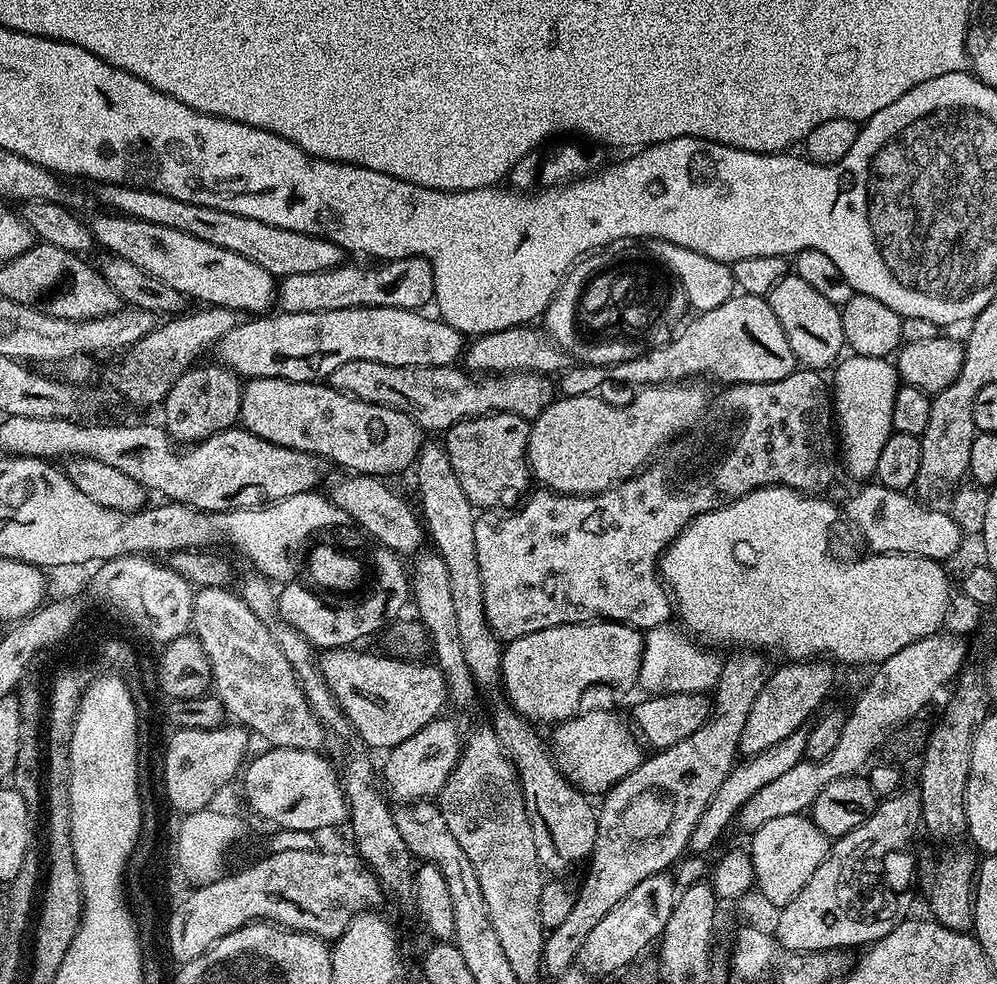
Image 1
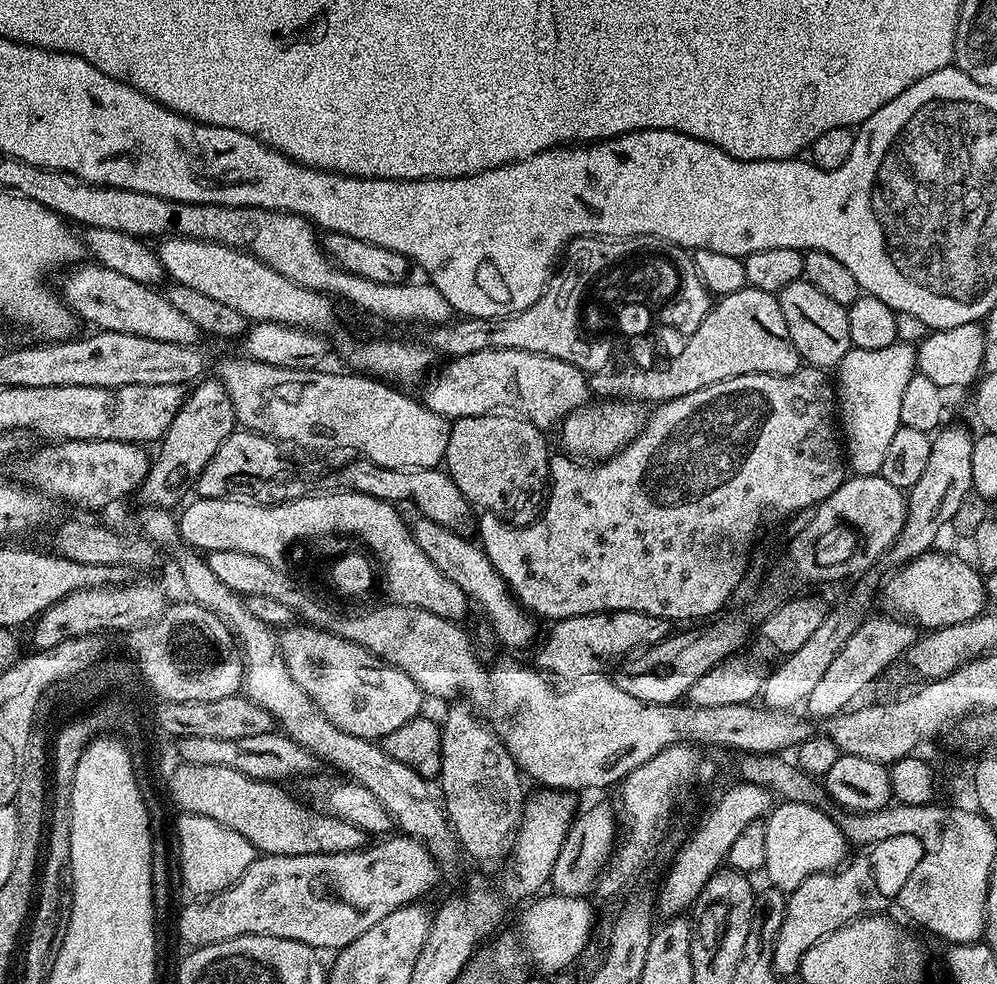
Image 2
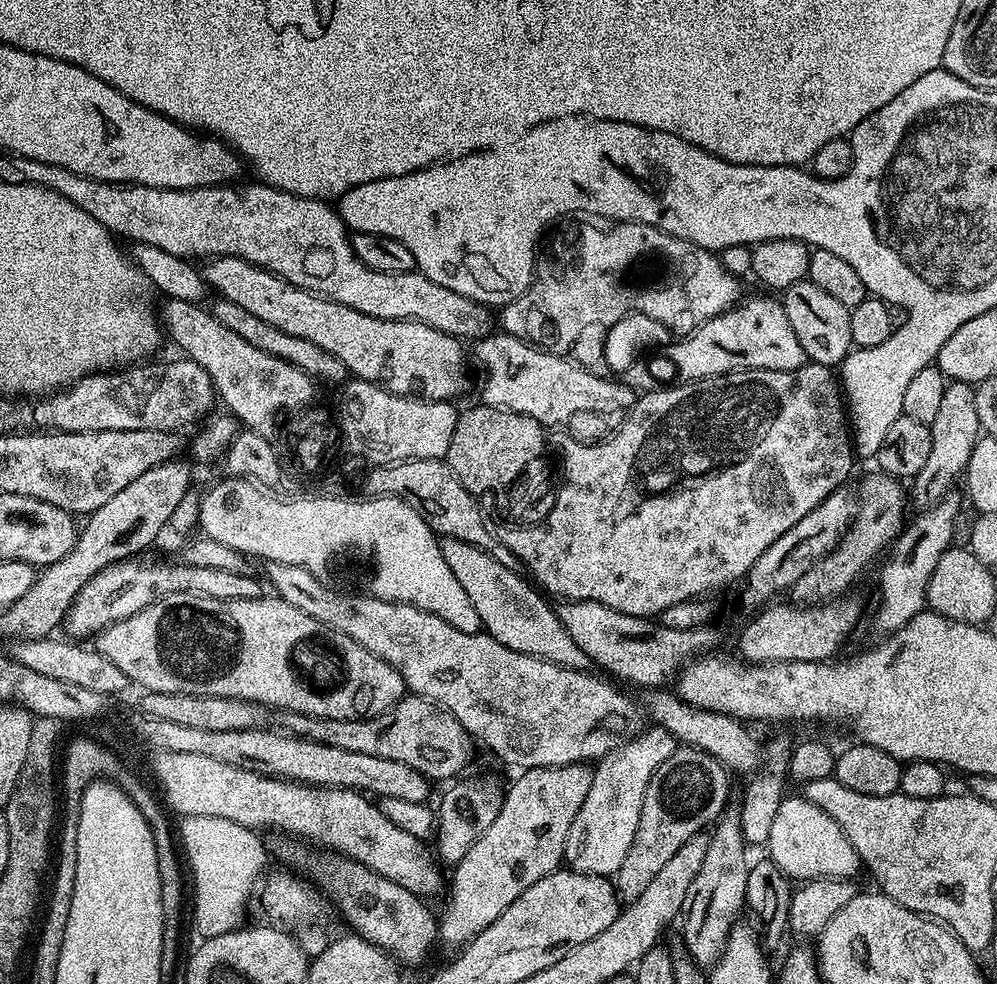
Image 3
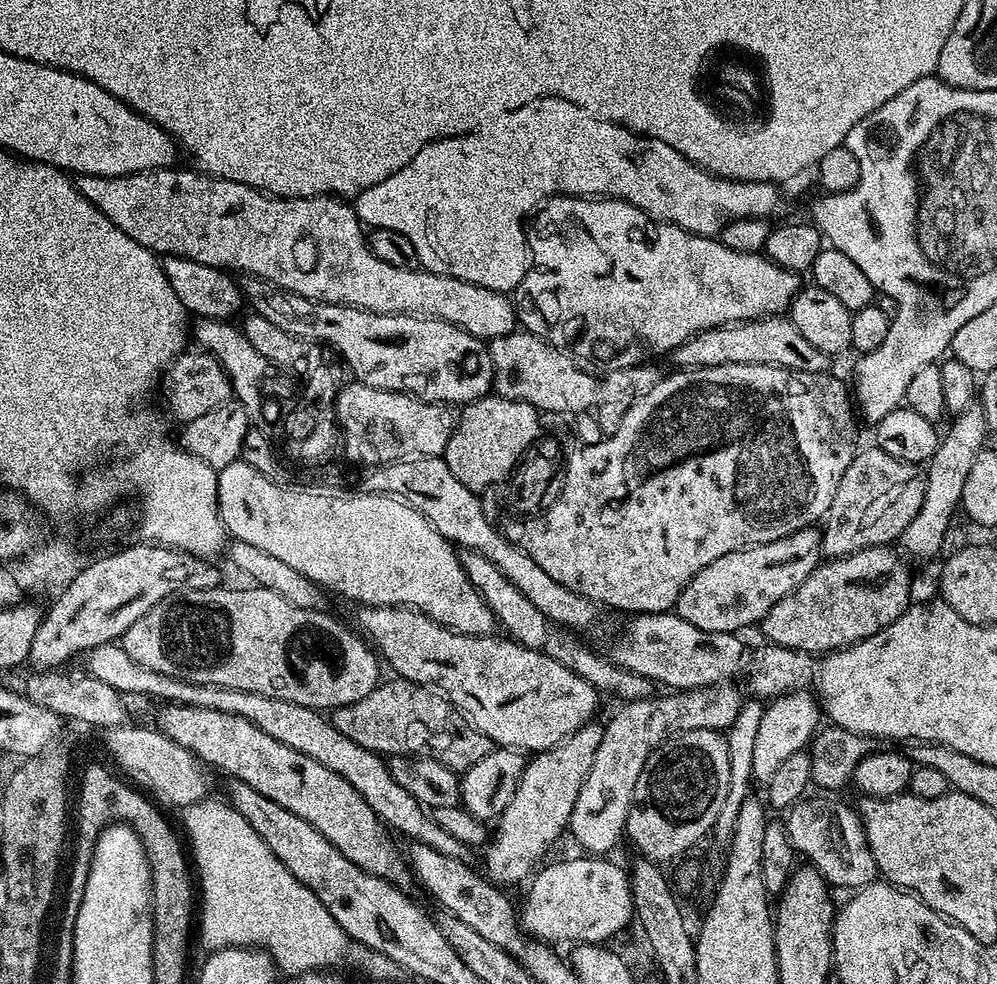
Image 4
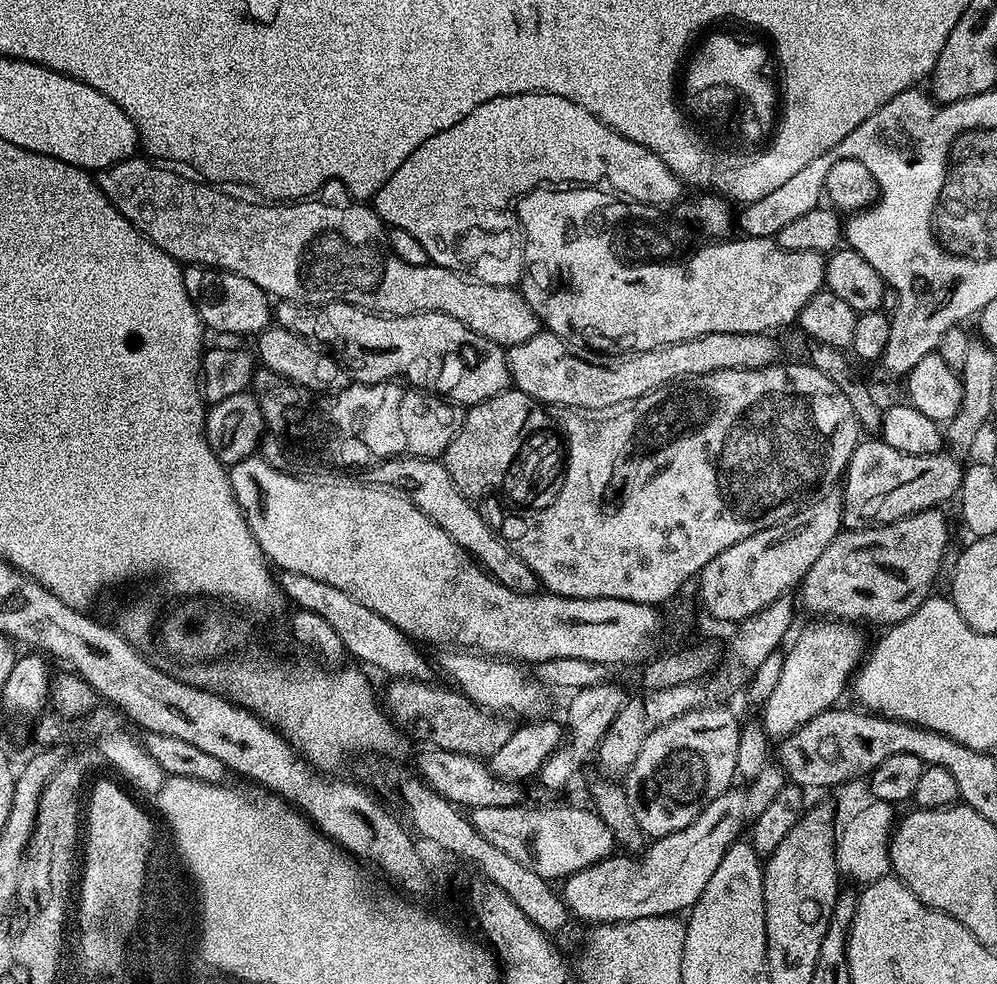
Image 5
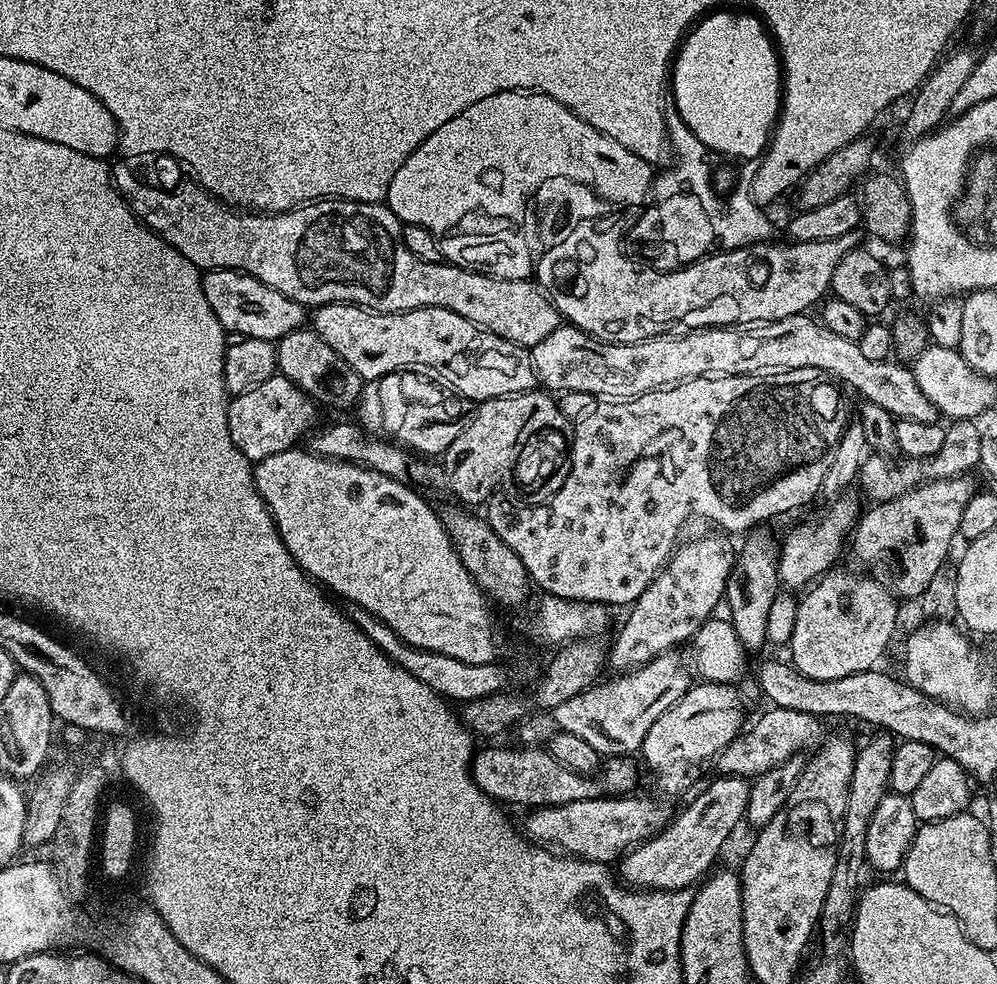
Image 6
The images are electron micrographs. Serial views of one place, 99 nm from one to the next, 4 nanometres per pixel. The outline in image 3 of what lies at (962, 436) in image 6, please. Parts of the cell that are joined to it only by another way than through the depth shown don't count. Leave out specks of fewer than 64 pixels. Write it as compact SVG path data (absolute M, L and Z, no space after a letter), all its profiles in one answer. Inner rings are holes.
M881 472L868 475L856 490L855 518L849 524L835 549L825 555L810 570L798 578L790 589L791 599L800 606L818 606L841 597L858 574L884 549L895 541L906 520L904 506L908 496L903 483L896 477ZM904 488L904 490L903 490ZM793 596L793 597L792 597Z

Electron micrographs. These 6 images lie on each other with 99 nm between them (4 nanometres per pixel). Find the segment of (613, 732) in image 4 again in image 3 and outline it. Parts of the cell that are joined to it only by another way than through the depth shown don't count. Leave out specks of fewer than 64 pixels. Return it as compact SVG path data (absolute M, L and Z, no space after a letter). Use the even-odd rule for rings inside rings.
M657 724L651 727L636 738L631 737L618 744L597 761L590 791L571 823L564 847L565 863L573 871L610 878L625 861L640 825L646 786L654 770L678 747L677 739L667 729Z

